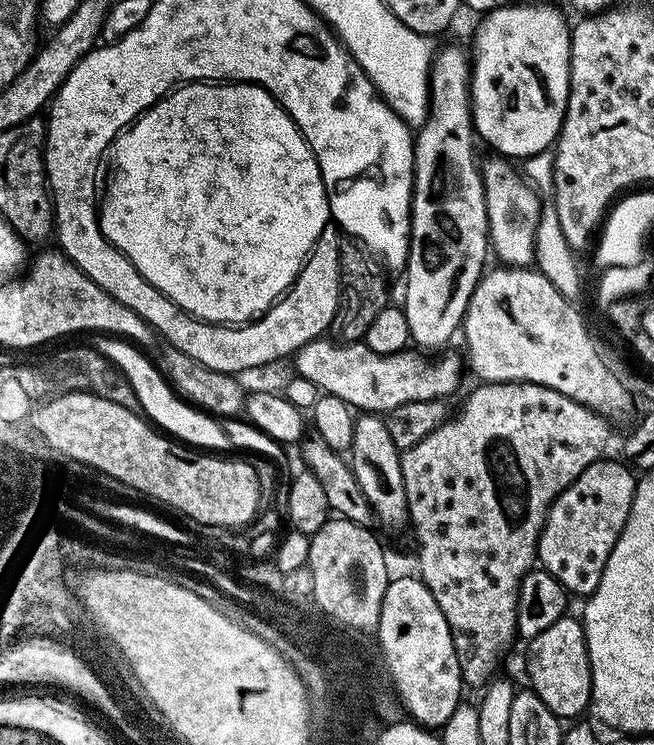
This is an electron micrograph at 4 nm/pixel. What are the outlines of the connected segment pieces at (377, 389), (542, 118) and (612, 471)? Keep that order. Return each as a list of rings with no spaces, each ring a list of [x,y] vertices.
[[[331,338],[311,340],[296,351],[295,360],[295,375],[314,382],[323,395],[342,398],[349,408],[364,414],[383,414],[406,402],[451,397],[451,392],[460,384],[460,364],[462,368],[461,357],[459,360],[452,350],[435,358],[429,358],[416,350],[379,356],[363,342],[337,343]]]
[[[509,2],[504,8],[483,13],[476,37],[470,47],[472,78],[472,123],[480,136],[493,148],[493,153],[504,158],[527,158],[539,152],[547,152],[555,145],[564,124],[564,112],[568,109],[568,83],[570,74],[570,50],[572,38],[570,24],[552,4],[516,4]]]
[[[601,458],[586,466],[586,470],[582,470],[578,479],[562,495],[556,497],[548,517],[544,519],[544,529],[540,532],[538,560],[543,571],[552,575],[564,587],[565,592],[573,597],[591,596],[598,582],[602,582],[602,570],[606,570],[606,562],[626,526],[634,502],[638,480],[633,469],[619,459],[608,459]]]

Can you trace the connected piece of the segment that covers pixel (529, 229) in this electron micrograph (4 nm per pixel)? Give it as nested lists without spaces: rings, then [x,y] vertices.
[[[504,158],[483,161],[484,197],[488,215],[488,238],[491,251],[501,265],[528,266],[536,258],[536,231],[540,225],[542,205],[537,189],[533,188],[519,171],[511,168]]]

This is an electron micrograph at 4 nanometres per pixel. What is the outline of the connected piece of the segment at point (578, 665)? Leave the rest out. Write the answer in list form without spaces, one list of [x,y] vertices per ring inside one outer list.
[[[565,614],[554,622],[554,626],[549,626],[542,630],[542,634],[527,641],[526,648],[531,691],[536,692],[561,721],[572,722],[583,717],[580,715],[589,711],[592,702],[592,671],[583,623],[577,617],[575,620],[572,614]]]

